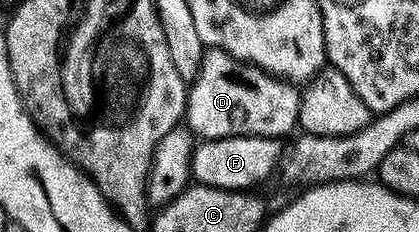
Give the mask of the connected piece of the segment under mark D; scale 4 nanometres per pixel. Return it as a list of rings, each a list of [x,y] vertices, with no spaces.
[[[208,49],[188,90],[184,121],[197,138],[205,141],[223,137],[284,139],[293,132],[292,128],[297,128],[300,95],[301,90],[293,84],[237,61],[226,51]]]

